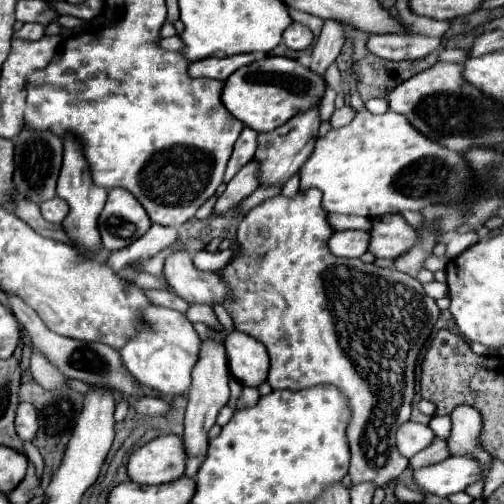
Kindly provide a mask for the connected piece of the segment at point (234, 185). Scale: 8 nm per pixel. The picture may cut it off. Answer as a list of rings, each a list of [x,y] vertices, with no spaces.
[[[252,159],[226,185],[226,191],[218,197],[214,211],[224,213],[226,209],[230,209],[230,207],[238,205],[242,199],[246,199],[258,187],[260,187],[260,161]]]

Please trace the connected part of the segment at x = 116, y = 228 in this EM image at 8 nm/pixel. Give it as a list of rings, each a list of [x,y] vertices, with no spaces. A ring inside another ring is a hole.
[[[112,189],[108,193],[108,201],[98,217],[98,229],[106,249],[118,251],[128,247],[132,241],[140,239],[150,225],[148,213],[144,213],[144,207],[132,193],[126,189]]]

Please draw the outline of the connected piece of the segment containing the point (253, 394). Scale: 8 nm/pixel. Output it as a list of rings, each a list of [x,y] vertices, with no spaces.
[[[244,387],[238,403],[236,403],[236,409],[242,409],[242,407],[250,407],[250,405],[256,405],[260,393],[256,387]]]

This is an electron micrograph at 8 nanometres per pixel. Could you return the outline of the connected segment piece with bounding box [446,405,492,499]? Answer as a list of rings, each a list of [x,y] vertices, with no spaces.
[[[458,405],[452,411],[452,433],[448,437],[448,451],[450,455],[472,457],[480,463],[482,479],[468,485],[466,493],[472,499],[478,499],[482,495],[484,479],[490,471],[492,457],[482,449],[480,445],[480,429],[482,429],[482,413],[472,405]]]

